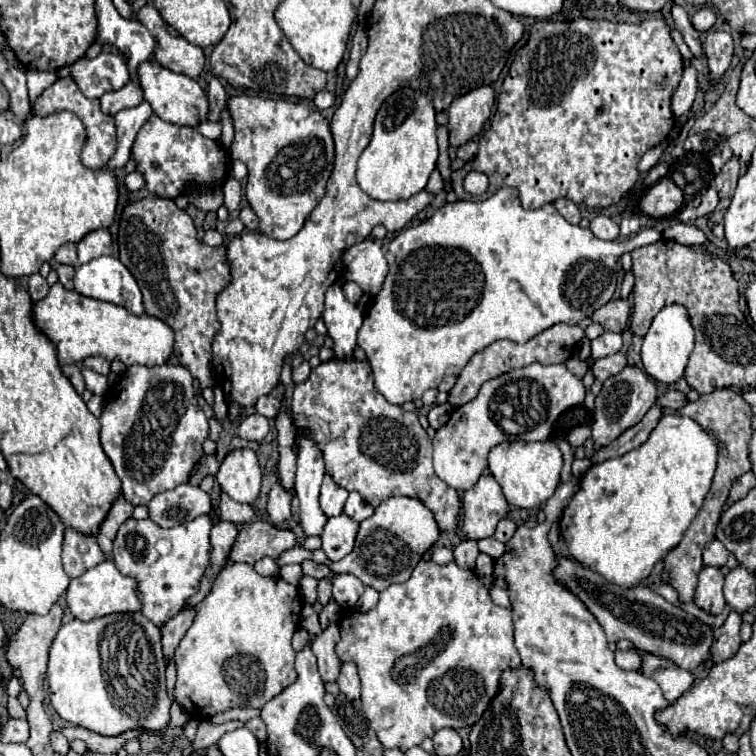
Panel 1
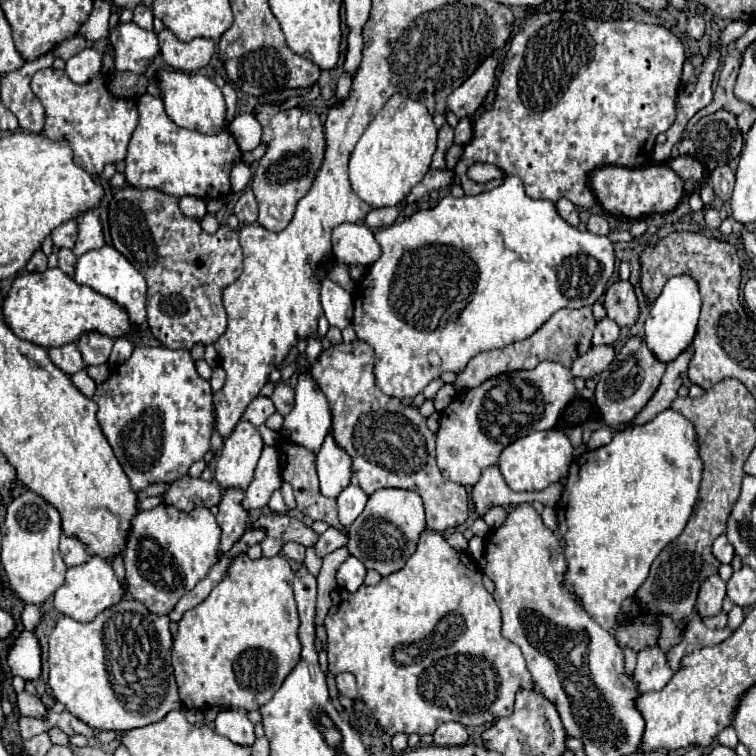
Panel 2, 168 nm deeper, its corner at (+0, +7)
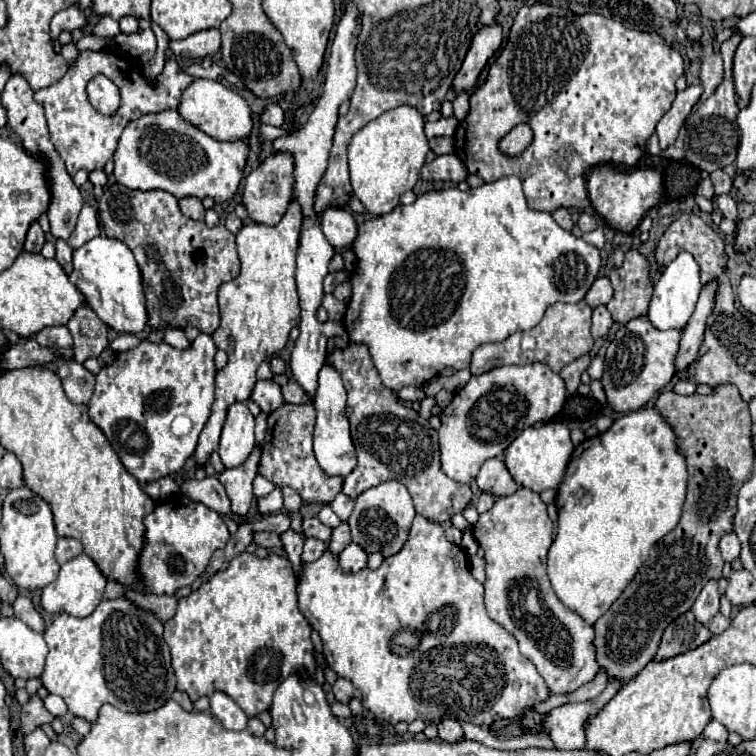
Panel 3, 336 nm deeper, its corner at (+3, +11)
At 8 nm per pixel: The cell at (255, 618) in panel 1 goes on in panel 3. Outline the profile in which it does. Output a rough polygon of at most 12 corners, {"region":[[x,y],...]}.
{"region":[[244,552],[164,624],[178,690],[248,716],[316,660],[286,556]]}

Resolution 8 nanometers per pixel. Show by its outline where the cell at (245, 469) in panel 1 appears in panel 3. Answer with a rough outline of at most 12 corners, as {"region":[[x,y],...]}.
{"region":[[246,402],[228,406],[218,454],[240,466],[254,448],[254,416]]}

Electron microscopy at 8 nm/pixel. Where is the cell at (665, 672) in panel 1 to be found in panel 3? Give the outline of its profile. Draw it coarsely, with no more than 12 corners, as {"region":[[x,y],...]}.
{"region":[[614,680],[590,702],[546,714],[542,734],[558,750],[584,748],[584,722],[622,686]]}

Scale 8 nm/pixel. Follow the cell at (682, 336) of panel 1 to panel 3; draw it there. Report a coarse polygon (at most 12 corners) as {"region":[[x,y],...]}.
{"region":[[680,252],[654,286],[648,320],[684,328],[700,294],[700,268]]}

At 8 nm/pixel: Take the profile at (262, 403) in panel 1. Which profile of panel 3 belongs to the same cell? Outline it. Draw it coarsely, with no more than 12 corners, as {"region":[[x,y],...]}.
{"region":[[290,378],[282,386],[284,400],[290,404],[310,402],[302,386]]}

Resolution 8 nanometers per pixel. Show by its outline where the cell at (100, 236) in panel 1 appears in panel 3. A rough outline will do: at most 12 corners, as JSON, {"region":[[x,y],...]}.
{"region":[[80,210],[76,228],[68,238],[72,250],[100,236],[97,210]]}

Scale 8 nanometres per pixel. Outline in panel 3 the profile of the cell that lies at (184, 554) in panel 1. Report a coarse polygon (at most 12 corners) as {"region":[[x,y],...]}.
{"region":[[186,496],[144,518],[144,592],[190,586],[230,538]]}

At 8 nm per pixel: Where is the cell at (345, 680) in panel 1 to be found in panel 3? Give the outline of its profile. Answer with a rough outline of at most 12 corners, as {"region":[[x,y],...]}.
{"region":[[338,678],[332,692],[338,702],[348,704],[354,686],[346,678]]}

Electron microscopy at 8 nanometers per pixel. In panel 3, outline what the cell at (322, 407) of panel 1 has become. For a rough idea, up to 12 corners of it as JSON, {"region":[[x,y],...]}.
{"region":[[368,348],[330,352],[358,466],[342,492],[400,480],[442,524],[470,486],[442,472],[438,432],[382,384]]}

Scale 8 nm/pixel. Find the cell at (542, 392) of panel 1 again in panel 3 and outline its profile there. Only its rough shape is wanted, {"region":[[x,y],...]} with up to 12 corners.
{"region":[[546,364],[498,366],[442,412],[440,460],[474,480],[484,460],[566,400]]}

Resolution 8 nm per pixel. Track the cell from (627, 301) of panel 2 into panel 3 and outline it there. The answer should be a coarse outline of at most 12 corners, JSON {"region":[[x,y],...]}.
{"region":[[628,250],[608,276],[614,322],[646,316],[654,292],[648,258]]}

